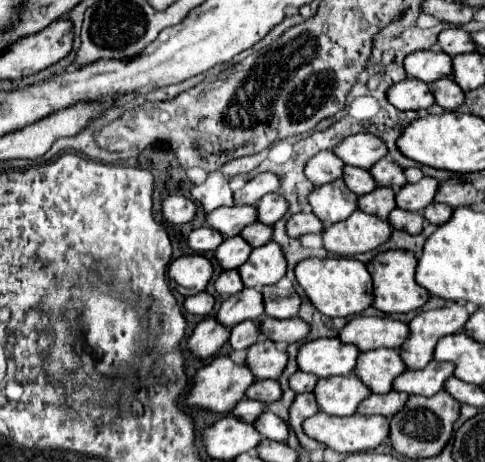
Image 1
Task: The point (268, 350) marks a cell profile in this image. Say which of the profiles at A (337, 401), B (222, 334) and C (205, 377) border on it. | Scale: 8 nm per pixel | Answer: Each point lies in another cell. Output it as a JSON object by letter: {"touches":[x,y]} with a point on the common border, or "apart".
{"A":"apart","B":"apart","C":{"touches":[250,370]}}

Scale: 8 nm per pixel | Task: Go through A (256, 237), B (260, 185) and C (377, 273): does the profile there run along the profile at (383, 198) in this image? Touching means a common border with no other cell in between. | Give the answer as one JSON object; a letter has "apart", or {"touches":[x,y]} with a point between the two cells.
{"A":"apart","B":"apart","C":"apart"}

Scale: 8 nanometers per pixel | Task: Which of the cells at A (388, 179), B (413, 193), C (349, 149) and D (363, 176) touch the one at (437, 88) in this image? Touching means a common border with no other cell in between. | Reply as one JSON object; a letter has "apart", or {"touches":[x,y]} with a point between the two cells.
{"A":"apart","B":"apart","C":"apart","D":"apart"}

